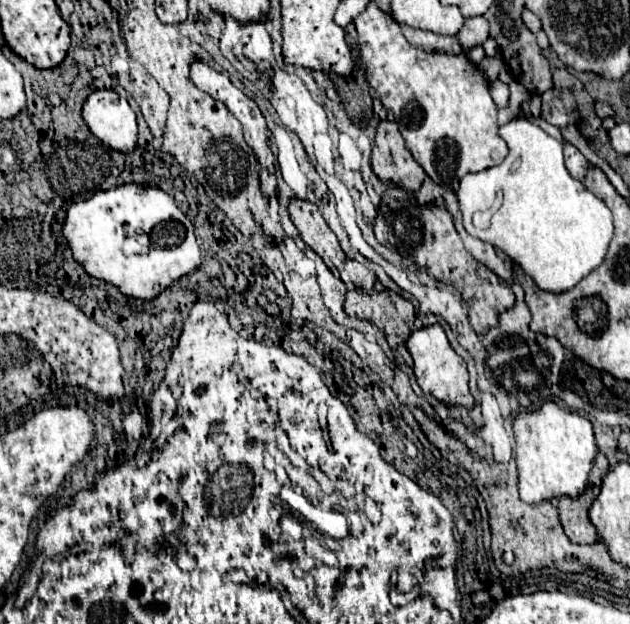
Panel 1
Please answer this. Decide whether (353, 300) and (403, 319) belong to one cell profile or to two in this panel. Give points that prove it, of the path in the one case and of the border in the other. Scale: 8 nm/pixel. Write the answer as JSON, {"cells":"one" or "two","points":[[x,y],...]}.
{"cells":"one","points":[[375,301]]}

